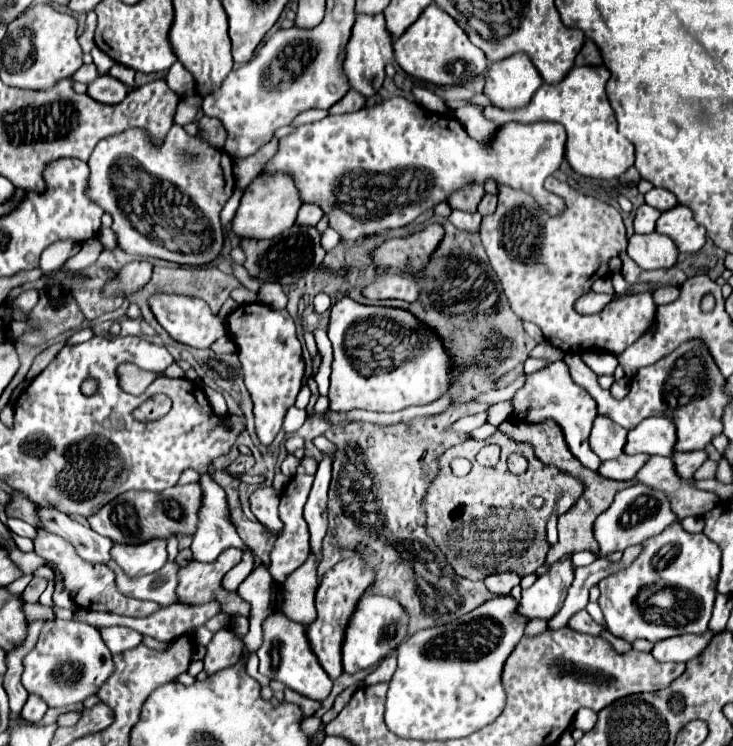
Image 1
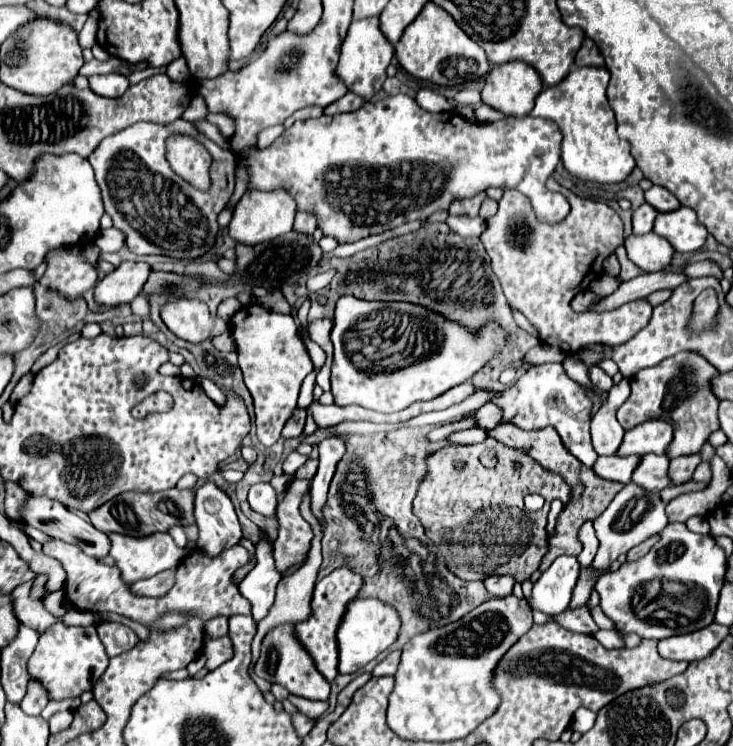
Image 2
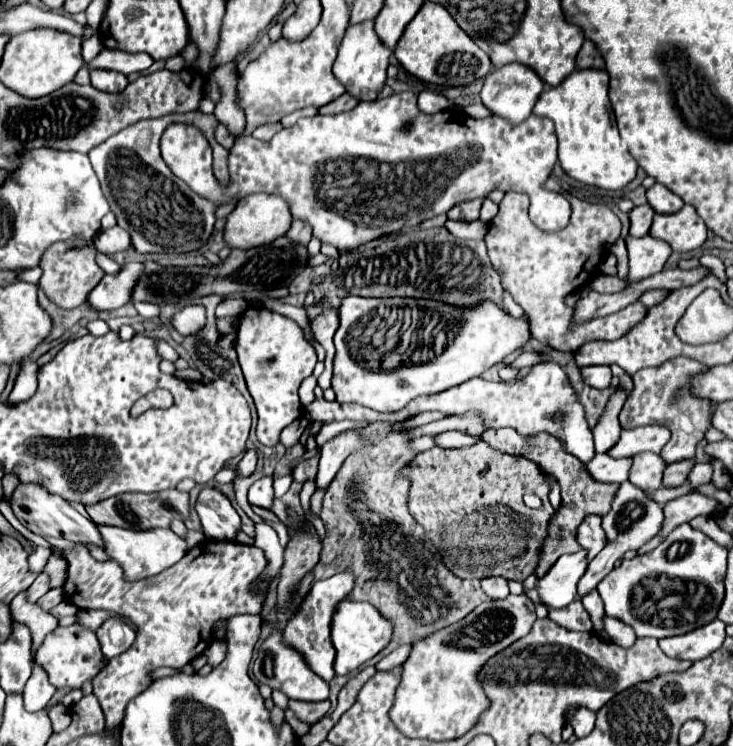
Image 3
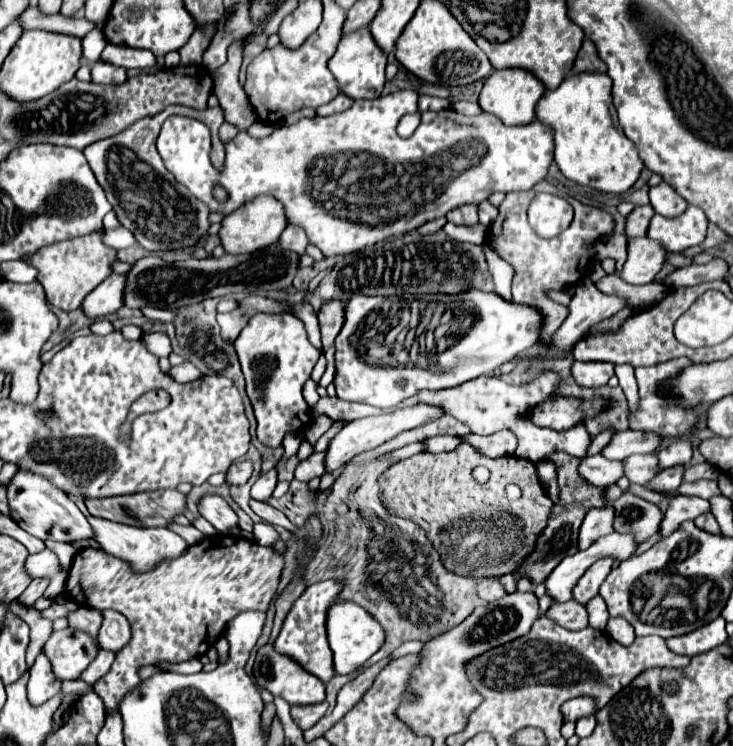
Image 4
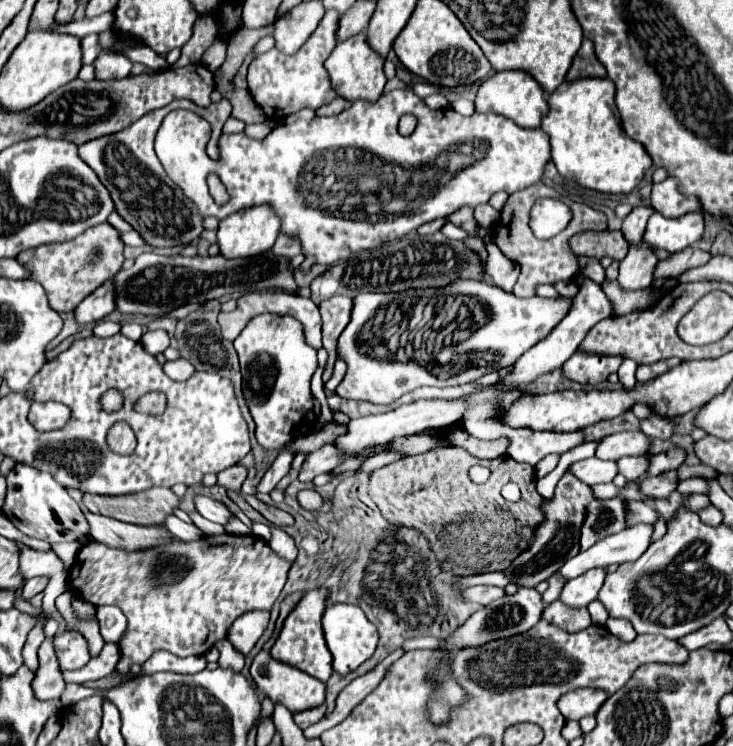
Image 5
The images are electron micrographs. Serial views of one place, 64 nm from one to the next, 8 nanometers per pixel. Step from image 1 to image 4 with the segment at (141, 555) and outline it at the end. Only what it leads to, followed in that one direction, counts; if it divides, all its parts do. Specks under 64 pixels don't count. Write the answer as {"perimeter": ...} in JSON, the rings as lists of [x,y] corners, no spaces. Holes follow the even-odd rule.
{"perimeter":[[[88,514],[88,522],[92,524],[96,540],[102,544],[104,552],[124,560],[130,566],[130,570],[136,574],[150,572],[158,564],[178,558],[188,548],[186,540],[180,538],[170,528],[132,528],[132,526],[124,526],[124,524],[112,524],[110,520],[96,520],[90,514]]]}

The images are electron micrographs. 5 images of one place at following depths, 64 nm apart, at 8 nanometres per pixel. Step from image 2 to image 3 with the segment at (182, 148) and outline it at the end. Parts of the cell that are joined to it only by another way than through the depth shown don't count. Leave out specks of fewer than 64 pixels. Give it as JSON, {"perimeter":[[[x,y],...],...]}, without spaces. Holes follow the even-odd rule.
{"perimeter":[[[412,92],[392,94],[374,102],[360,102],[354,110],[334,116],[318,114],[314,118],[300,118],[292,128],[282,128],[270,140],[270,144],[252,136],[236,138],[236,144],[230,150],[228,186],[222,186],[214,180],[212,152],[198,128],[186,124],[170,124],[160,142],[162,158],[168,168],[196,194],[208,200],[216,200],[220,206],[232,198],[242,198],[254,192],[276,192],[286,198],[294,218],[308,220],[314,228],[314,236],[320,238],[320,242],[334,244],[338,250],[354,250],[360,244],[366,244],[398,228],[416,226],[432,216],[446,214],[458,202],[486,198],[492,190],[514,190],[528,194],[529,217],[538,228],[564,228],[564,224],[570,220],[570,202],[560,192],[544,190],[544,182],[558,162],[556,146],[558,142],[554,124],[548,118],[530,116],[520,124],[512,124],[500,116],[490,116],[484,120],[466,116],[464,124],[464,116],[458,110],[446,110],[434,116],[420,112]]]}

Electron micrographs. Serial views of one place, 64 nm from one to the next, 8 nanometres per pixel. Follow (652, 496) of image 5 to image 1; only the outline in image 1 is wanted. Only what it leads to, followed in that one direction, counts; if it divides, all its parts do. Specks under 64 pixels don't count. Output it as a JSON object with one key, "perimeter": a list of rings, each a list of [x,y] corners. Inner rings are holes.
{"perimeter":[[[694,450],[694,452],[676,452],[674,454],[674,462],[676,462],[676,470],[680,472],[680,476],[684,478],[692,478],[694,472],[708,460],[708,452],[706,450]]]}

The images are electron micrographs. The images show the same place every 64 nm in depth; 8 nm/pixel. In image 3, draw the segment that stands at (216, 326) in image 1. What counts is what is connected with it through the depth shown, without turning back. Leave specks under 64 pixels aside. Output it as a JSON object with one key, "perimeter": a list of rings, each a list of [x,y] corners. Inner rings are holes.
{"perimeter":[[[190,304],[172,316],[172,326],[182,336],[198,334],[206,324],[206,310],[202,304]]]}

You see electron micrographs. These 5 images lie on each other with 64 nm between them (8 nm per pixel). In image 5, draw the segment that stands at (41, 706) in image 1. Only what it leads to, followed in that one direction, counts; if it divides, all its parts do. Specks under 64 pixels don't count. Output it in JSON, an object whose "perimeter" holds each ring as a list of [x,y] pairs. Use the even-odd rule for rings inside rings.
{"perimeter":[[[46,638],[44,644],[38,650],[38,670],[34,672],[32,680],[32,690],[38,700],[50,700],[50,698],[60,698],[64,692],[64,678],[62,672],[58,670],[56,664],[56,654],[52,652],[52,638]]]}

